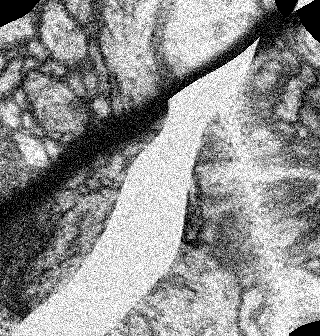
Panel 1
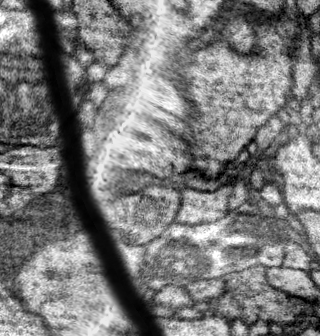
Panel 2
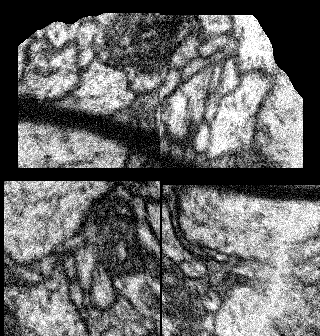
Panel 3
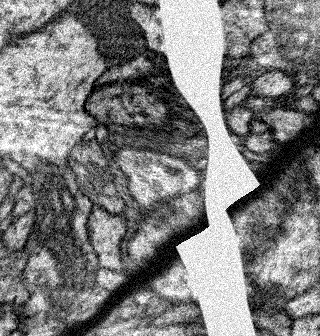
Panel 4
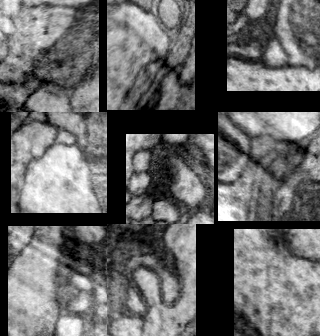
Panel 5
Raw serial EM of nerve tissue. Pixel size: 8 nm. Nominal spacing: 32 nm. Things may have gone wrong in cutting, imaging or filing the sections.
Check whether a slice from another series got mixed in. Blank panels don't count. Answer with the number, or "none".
5

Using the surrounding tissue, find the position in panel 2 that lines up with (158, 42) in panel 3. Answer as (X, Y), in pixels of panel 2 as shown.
(30, 96)

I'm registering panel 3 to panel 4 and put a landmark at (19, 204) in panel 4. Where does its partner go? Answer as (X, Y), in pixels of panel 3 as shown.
(81, 268)

